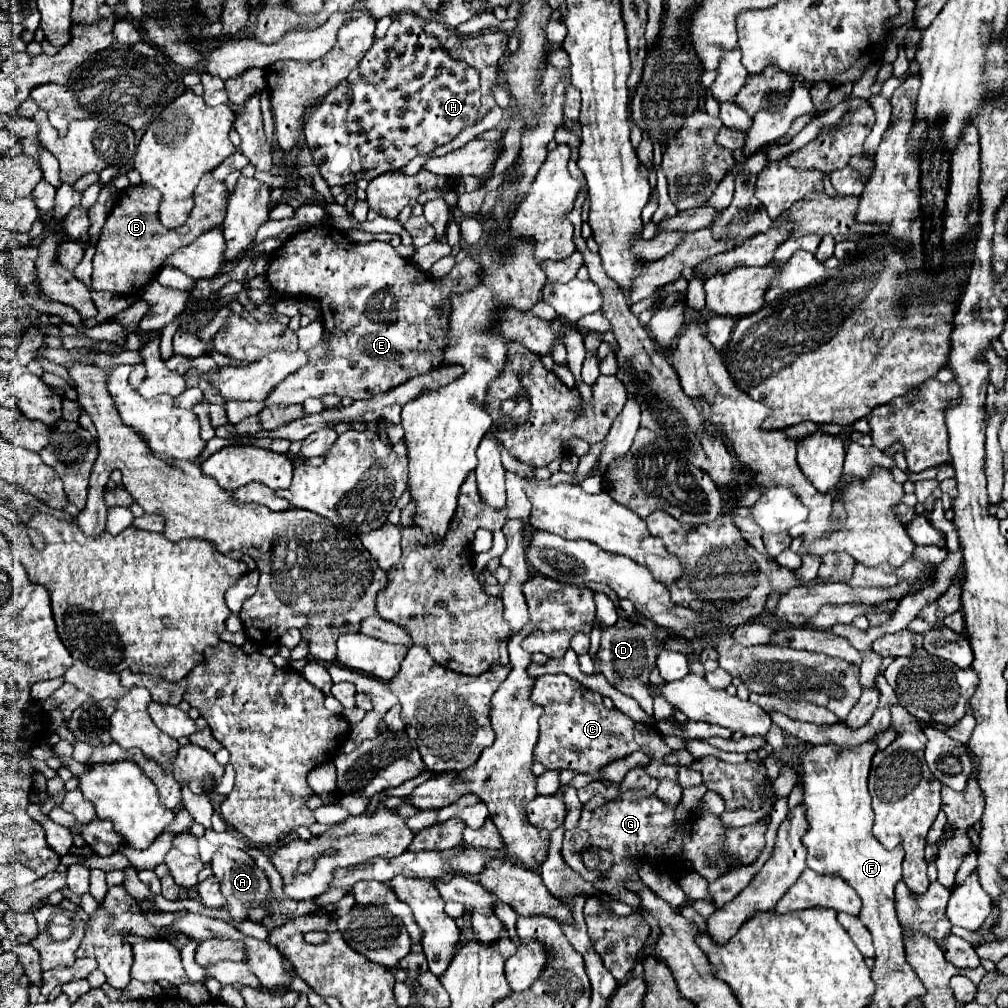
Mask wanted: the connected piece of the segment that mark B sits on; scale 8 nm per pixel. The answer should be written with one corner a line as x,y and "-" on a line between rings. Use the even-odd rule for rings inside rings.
204,174
198,188
196,188
196,200
194,208
188,216
188,220
176,228
168,230
158,220
158,204
162,200
162,194
158,188
140,184
140,186
128,186
126,190
118,192
118,198
108,214
108,220
102,228
100,240
96,244
94,254
94,272
92,272
92,290
96,292
110,292
110,294
136,294
146,284
150,284
156,274
160,272
164,260
172,256
172,252
192,244
196,236
206,232
208,228
220,226
224,220
224,208
228,202
228,190
224,182
216,182
212,174

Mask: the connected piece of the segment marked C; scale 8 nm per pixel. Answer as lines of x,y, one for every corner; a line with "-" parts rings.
546,674
536,678
532,688
532,700
544,706
544,714
540,716
540,738
534,748
534,758
536,762
542,762
548,770
568,768
574,772
590,772
596,780
602,780
598,776
598,770
602,766
612,760
620,760
636,750
642,750
652,758
650,766
658,766
658,772
650,774
652,778
676,780
676,766
664,764
664,756
668,756
672,750
664,744
662,734
654,726
640,724
640,742
634,742
638,724
616,708
608,710
602,704
602,696
598,692
584,688
570,676

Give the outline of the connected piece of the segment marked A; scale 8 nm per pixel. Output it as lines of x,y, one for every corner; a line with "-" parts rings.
222,848
214,854
212,862
210,862
210,868
214,870
214,876
218,878
220,882
220,888
222,888
222,894
226,896
228,900
228,908
230,908
230,916
234,920
244,920
246,918
246,912
250,906
256,906
258,902
264,900
264,896
268,894
268,888
270,888
270,882
266,878
266,874
252,862
252,858
242,852
242,850
236,850
236,848

